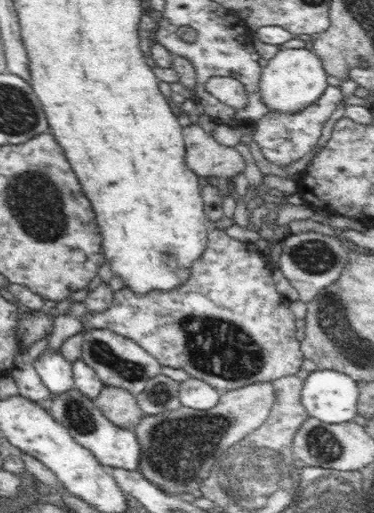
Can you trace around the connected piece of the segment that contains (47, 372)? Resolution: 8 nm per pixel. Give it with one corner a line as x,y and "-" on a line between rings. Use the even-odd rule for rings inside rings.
43,350
32,362
35,371
51,392
51,397
75,388
72,363
60,351

